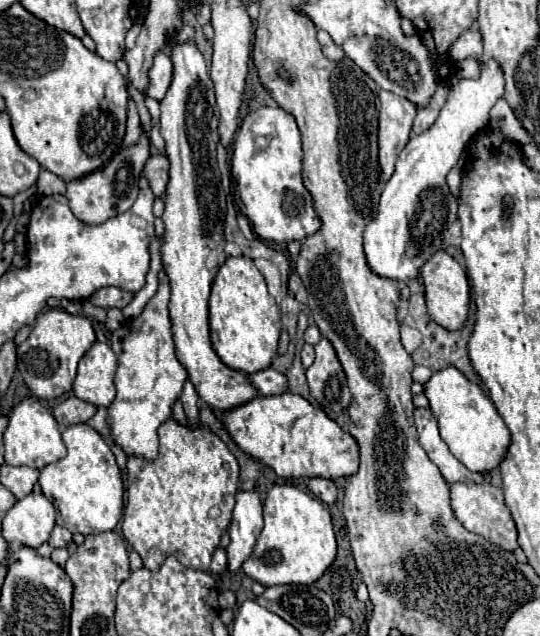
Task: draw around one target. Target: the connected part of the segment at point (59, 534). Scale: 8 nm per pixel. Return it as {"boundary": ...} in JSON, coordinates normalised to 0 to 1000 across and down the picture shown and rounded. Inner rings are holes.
{"boundary":[[[102,825],[98,838],[94,838],[94,847],[91,847],[91,857],[94,857],[94,860],[124,860],[131,851],[135,851],[131,835],[124,835],[124,832],[113,829],[113,825]]]}

